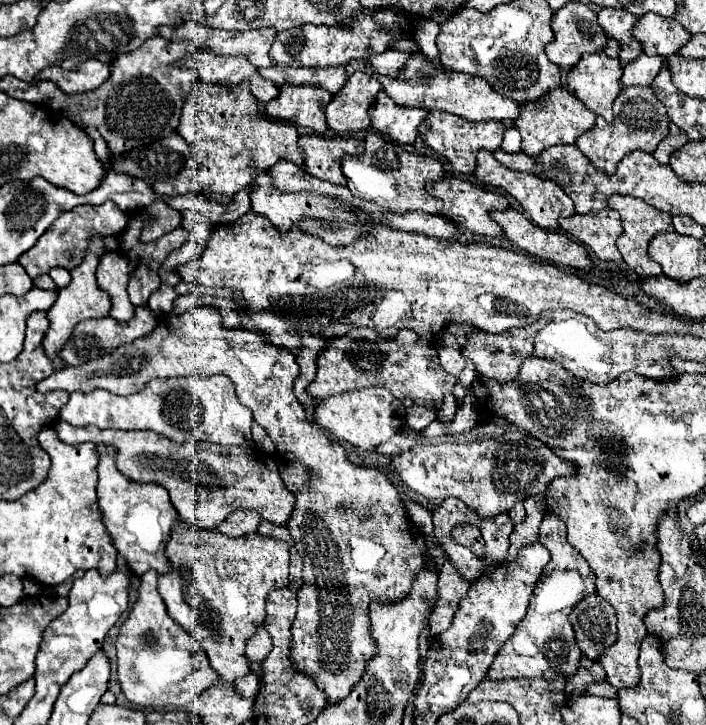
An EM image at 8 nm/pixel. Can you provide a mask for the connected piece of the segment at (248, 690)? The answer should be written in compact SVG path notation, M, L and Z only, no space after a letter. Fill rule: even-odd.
M248 673L246 677L240 677L234 681L234 691L246 699L254 699L258 689L260 689L260 679L254 673Z

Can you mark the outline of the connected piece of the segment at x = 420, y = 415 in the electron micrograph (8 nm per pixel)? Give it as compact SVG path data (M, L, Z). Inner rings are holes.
M410 407L410 409L406 409L406 425L408 425L410 429L422 431L422 429L426 429L434 419L436 419L436 413L432 413L430 409L420 409L420 407Z

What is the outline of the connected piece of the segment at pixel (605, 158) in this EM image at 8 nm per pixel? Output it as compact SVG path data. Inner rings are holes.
M624 87L614 101L614 123L604 125L604 119L598 117L592 131L576 139L576 147L592 161L592 165L608 175L616 171L618 161L634 149L654 153L656 145L668 135L668 115L664 105L656 99L652 89ZM608 127L608 131L604 131Z

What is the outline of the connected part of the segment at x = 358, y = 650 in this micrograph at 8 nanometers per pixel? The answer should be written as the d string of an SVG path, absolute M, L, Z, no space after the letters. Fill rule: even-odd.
M198 305L180 315L164 317L148 337L126 343L116 349L116 353L92 359L78 367L64 367L62 371L54 371L50 377L40 381L36 389L40 389L42 393L54 389L64 389L68 393L106 389L116 395L132 395L138 393L152 377L186 377L212 373L224 373L234 381L240 403L252 409L254 421L260 423L274 441L280 477L296 497L296 505L290 513L286 529L290 531L294 547L304 561L304 585L298 591L298 613L292 623L290 661L294 671L312 677L316 687L328 695L328 705L336 705L352 691L356 681L360 681L368 657L376 653L376 647L368 637L368 603L372 599L392 601L406 597L406 593L410 593L412 575L424 561L426 545L420 531L410 531L410 521L406 519L402 499L388 483L384 473L372 467L350 463L344 447L334 441L332 435L316 429L308 421L304 407L298 405L298 399L292 393L292 383L300 373L300 365L296 363L292 351L264 339L248 343L246 329L224 327L222 315L214 305Z

